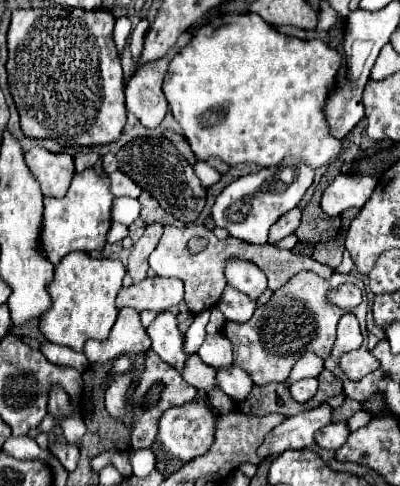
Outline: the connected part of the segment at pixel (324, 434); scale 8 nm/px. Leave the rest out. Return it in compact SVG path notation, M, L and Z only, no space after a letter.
M333 422L333 424L321 428L315 434L315 442L321 448L325 448L325 450L335 452L335 450L339 450L345 444L345 440L349 438L349 434L351 434L351 430L349 430L349 426L345 422Z

